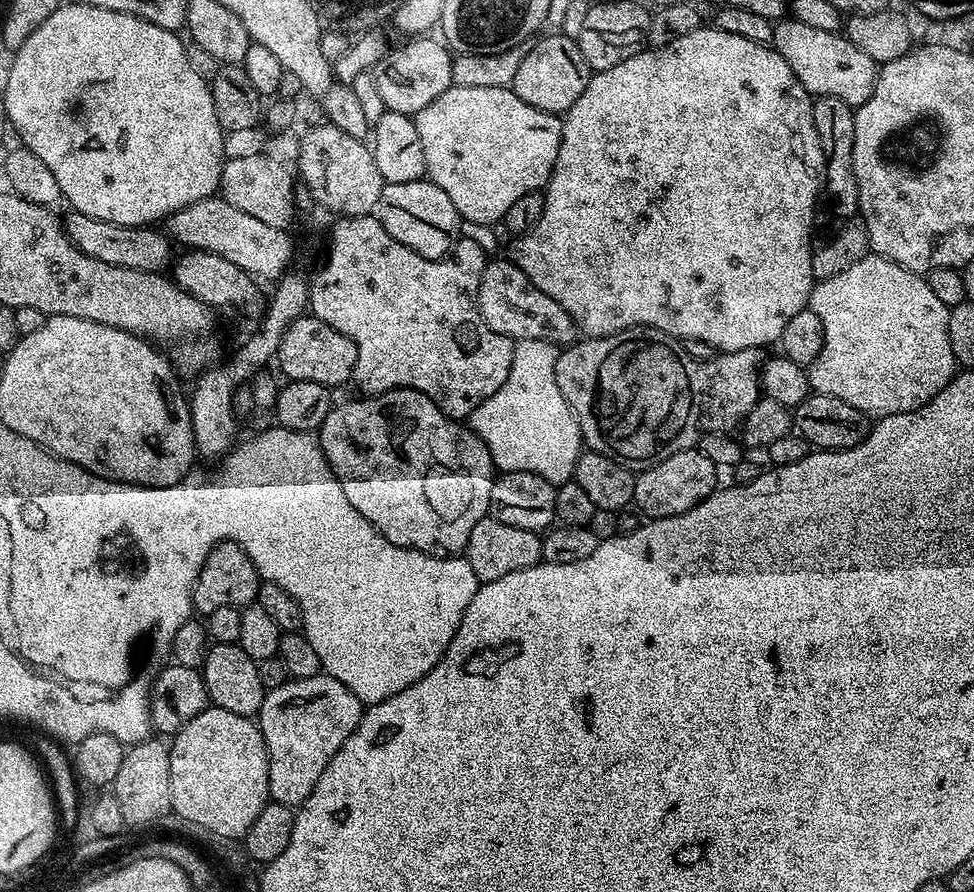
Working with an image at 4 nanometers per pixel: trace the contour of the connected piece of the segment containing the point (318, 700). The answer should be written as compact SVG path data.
M327 674L311 676L310 678L289 679L287 684L277 688L269 688L264 693L264 701L258 713L260 733L268 751L268 794L275 803L289 806L299 806L314 790L318 778L322 778L322 770L330 766L334 754L354 734L358 722L364 717L366 708L360 699L338 678Z

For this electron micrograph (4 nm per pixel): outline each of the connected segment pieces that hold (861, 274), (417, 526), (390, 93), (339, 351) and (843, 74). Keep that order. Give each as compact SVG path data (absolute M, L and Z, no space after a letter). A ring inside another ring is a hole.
M863 256L842 274L813 283L808 308L818 314L825 331L821 353L806 368L808 386L815 395L842 398L846 406L854 406L863 416L879 418L918 410L957 375L948 329L950 309L942 306L921 273L906 270L885 256Z
M395 388L389 392L380 392L377 396L365 395L360 399L364 400L352 400L349 404L337 403L328 411L318 429L318 439L324 456L332 467L332 473L338 478L346 498L350 498L350 506L354 506L354 510L358 510L358 514L362 514L366 522L373 524L395 548L413 548L424 552L427 556L445 558L461 555L467 549L470 530L474 530L474 526L478 526L478 522L489 515L488 507L494 479L494 465L490 458L490 450L486 450L484 443L472 433L471 428L459 420L451 420L445 412L440 411L437 404L430 402L430 398L426 398L426 394L413 388Z
M408 38L405 44L393 47L376 64L374 75L378 92L381 95L385 109L389 112L401 112L415 117L434 98L441 96L447 88L453 87L452 57L447 43L439 39Z
M305 314L286 330L274 360L280 363L280 372L288 380L318 382L323 388L336 390L339 384L353 379L357 358L356 343L350 337L334 330L334 326L322 322L317 316Z
M785 18L773 23L770 44L777 54L786 58L786 66L794 70L794 78L798 78L798 82L802 82L802 86L813 97L842 98L842 102L859 106L866 102L866 98L870 98L874 90L878 65L870 58L870 54L862 54L862 50L858 50L858 46L854 46L854 42L850 42L847 35L818 30L815 26L806 26L806 22L798 22L795 18Z

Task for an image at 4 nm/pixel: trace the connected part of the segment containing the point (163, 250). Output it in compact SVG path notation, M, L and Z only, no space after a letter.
M75 210L69 211L63 217L64 231L88 256L98 258L110 266L122 266L130 270L142 270L143 272L163 273L164 267L171 265L174 260L172 248L174 244L163 231L155 232L157 229L152 226L143 228L131 228L130 226L118 226L110 222L102 222L98 218L90 218L86 214Z

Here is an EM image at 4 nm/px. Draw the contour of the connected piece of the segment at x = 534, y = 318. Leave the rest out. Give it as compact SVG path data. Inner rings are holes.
M508 258L490 260L483 265L476 286L476 306L490 330L508 336L513 342L541 340L567 346L577 339L578 329L570 314L566 314L566 310L562 310L562 306L558 306L550 294L542 294L542 290L538 290L538 286L526 278L517 264Z

